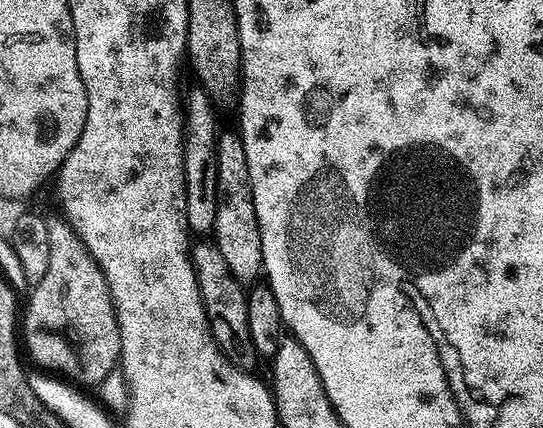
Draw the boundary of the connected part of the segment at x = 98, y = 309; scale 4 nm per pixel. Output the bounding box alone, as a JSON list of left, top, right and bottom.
[22,218,120,385]

